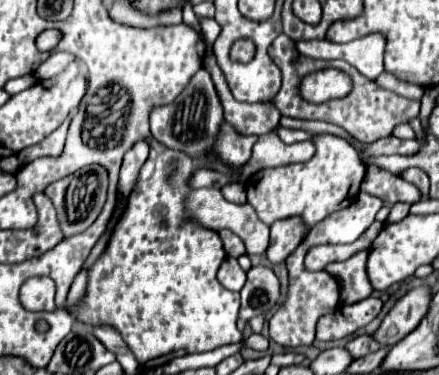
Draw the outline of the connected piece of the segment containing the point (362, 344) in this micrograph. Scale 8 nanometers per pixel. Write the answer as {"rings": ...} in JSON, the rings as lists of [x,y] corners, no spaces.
{"rings":[[[360,335],[360,337],[354,337],[348,345],[346,345],[346,351],[352,355],[352,359],[360,359],[368,353],[374,353],[378,347],[376,341],[372,341],[370,335]]]}

